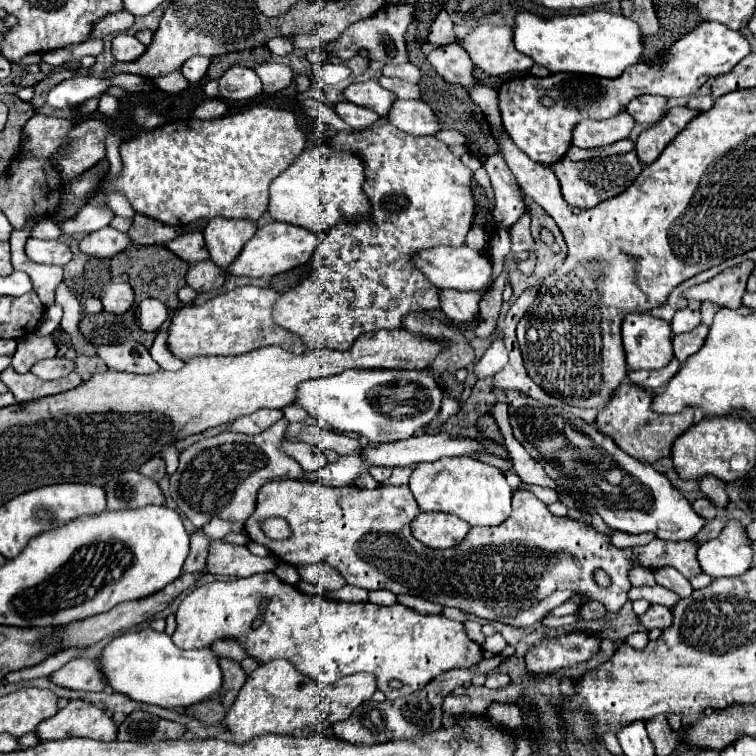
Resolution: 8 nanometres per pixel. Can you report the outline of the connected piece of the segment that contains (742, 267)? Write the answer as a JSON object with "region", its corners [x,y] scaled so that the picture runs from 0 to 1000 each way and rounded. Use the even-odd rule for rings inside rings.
{"region":[[[987,344],[971,354],[955,357],[942,370],[907,384],[905,392],[910,397],[926,397],[926,399],[939,397],[960,407],[979,407],[979,397],[987,386],[987,370],[995,357],[997,357],[997,347]]]}

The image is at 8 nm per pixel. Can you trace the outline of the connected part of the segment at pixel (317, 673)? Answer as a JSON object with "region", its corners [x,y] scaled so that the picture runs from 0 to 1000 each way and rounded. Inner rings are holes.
{"region":[[[360,757],[336,759],[328,765],[312,765],[307,770],[283,770],[283,772],[259,778],[241,794],[233,810],[233,825],[235,828],[233,828],[233,836],[228,839],[228,849],[238,854],[241,860],[249,860],[249,857],[259,860],[259,857],[280,854],[286,847],[307,844],[307,847],[315,847],[320,857],[325,857],[325,865],[336,870],[341,878],[376,870],[386,876],[392,886],[410,894],[421,905],[442,905],[444,899],[463,892],[474,892],[474,889],[495,892],[500,913],[508,915],[513,926],[561,910],[571,897],[577,897],[585,889],[593,889],[598,884],[619,884],[638,873],[638,857],[616,841],[614,828],[608,823],[593,820],[585,812],[577,812],[577,815],[556,812],[532,799],[500,802],[492,796],[463,799],[463,796],[431,794],[426,788],[410,788],[397,783],[392,775],[384,775],[368,767],[368,762]],[[347,791],[357,791],[357,799],[349,810],[349,825],[336,833],[333,823],[341,815],[341,802]],[[516,899],[532,902],[532,910],[526,913],[516,910],[513,907]]]}

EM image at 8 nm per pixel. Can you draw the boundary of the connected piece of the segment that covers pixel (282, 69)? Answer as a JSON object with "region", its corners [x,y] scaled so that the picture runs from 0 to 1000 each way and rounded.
{"region":[[[349,82],[349,85],[341,85],[336,93],[339,93],[339,98],[344,101],[344,106],[347,106],[347,119],[349,119],[352,124],[362,124],[362,122],[376,119],[376,116],[386,108],[386,103],[389,103],[384,87],[378,87],[378,85]]]}

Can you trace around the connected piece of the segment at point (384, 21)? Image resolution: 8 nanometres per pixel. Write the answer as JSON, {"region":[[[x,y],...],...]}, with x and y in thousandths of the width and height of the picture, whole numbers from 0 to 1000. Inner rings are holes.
{"region":[[[508,8],[492,24],[484,24],[484,26],[476,26],[476,29],[468,29],[466,34],[460,34],[450,45],[447,53],[442,53],[439,58],[429,58],[429,66],[442,69],[450,77],[466,77],[476,66],[487,66],[489,79],[500,79],[508,85],[534,85],[534,82],[540,82],[534,42],[545,26],[548,26],[545,8]]]}

